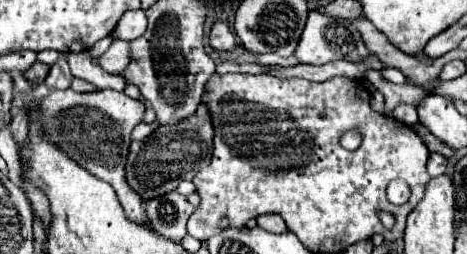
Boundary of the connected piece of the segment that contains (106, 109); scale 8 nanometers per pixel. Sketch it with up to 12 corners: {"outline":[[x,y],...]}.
{"outline":[[117,90],[43,100],[43,124],[129,220],[151,228],[127,186],[145,104]]}

